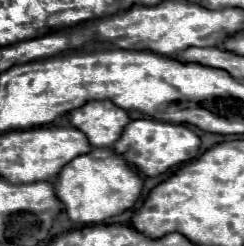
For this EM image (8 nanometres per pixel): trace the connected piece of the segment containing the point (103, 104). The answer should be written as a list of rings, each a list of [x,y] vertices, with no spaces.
[[[93,100],[71,112],[71,126],[81,130],[93,148],[111,148],[127,124],[127,112],[109,100]]]

